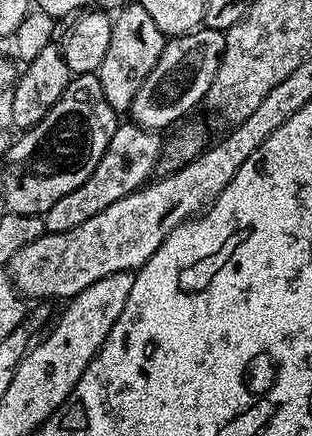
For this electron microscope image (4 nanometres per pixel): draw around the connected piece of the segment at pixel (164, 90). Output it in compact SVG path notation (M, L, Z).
M200 26L193 32L170 37L163 45L157 66L149 70L145 82L141 82L133 98L129 109L130 119L141 127L152 130L170 129L178 125L186 112L191 112L198 104L204 103L222 57L223 33L212 28Z

